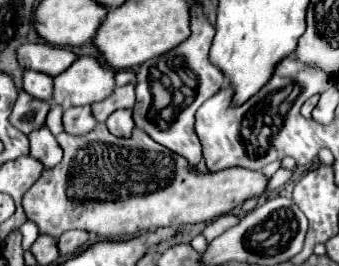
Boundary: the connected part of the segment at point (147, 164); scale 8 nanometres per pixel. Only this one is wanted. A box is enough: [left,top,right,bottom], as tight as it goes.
[23,124,269,240]

